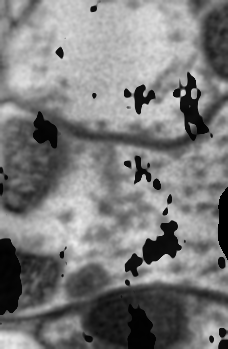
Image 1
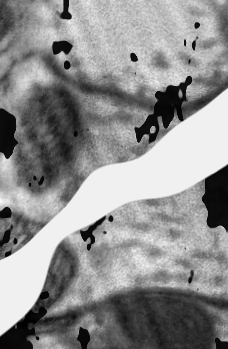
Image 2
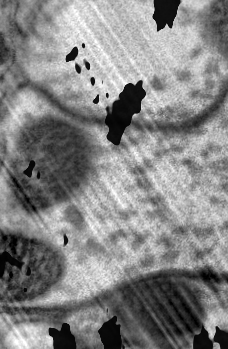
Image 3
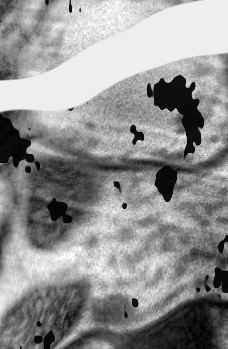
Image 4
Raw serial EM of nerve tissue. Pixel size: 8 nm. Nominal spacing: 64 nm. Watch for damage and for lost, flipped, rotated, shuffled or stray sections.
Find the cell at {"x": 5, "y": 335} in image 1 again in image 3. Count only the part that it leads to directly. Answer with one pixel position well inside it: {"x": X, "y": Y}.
{"x": 31, "y": 348}

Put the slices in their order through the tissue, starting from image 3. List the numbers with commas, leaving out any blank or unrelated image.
3, 2, 4, 1

